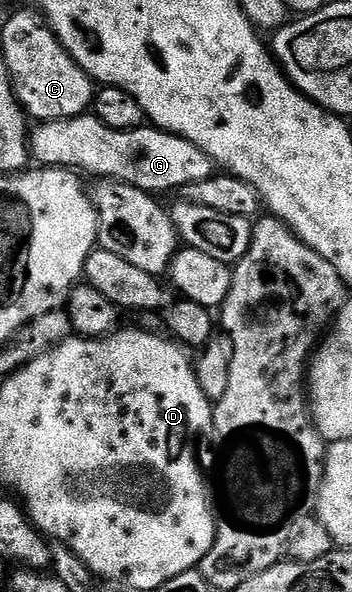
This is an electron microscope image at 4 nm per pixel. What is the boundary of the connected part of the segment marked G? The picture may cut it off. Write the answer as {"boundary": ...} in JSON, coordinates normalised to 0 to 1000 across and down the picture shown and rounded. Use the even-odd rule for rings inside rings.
{"boundary":[[[261,191],[108,206],[82,230],[82,252],[116,282],[227,285],[244,297],[335,302],[341,309],[384,313],[426,326],[500,324],[531,313],[554,313],[554,306],[588,306],[611,292],[605,269],[517,228],[491,228],[432,211],[347,221],[315,218]]]}

